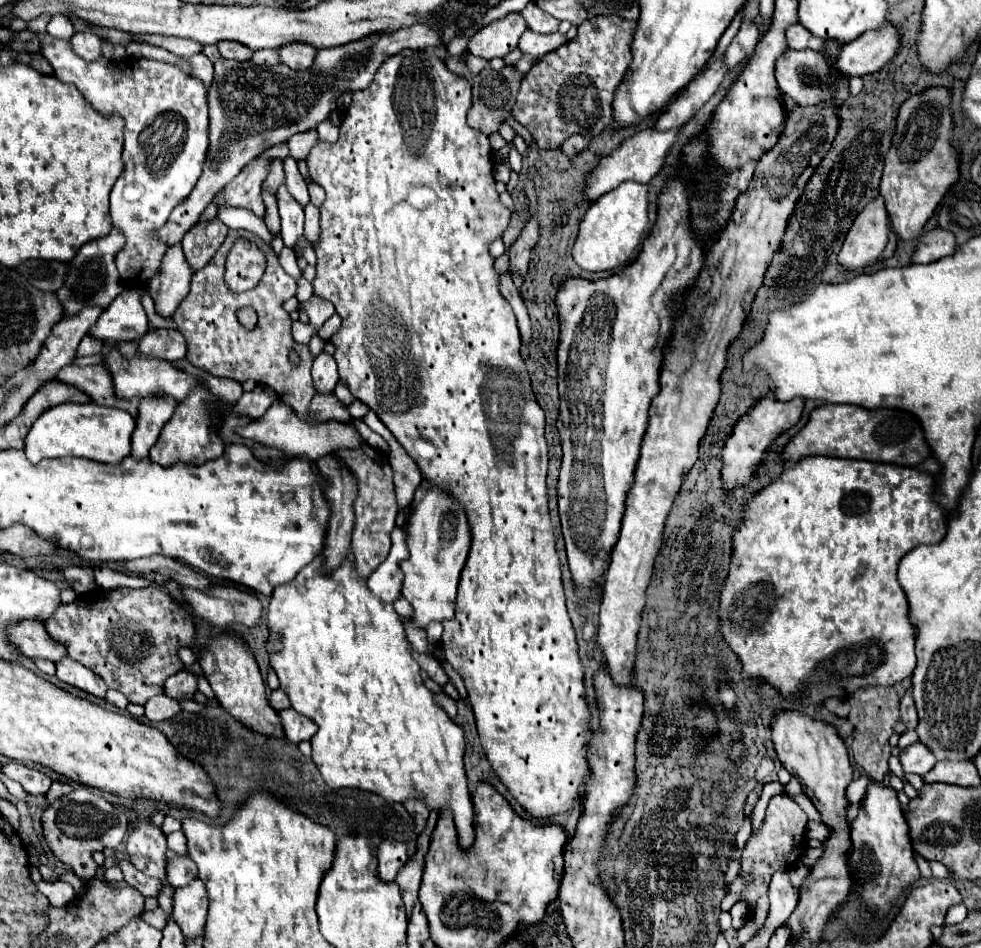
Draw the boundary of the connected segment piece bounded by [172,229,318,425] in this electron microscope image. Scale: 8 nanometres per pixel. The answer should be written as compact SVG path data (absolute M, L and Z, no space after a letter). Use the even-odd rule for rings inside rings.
M230 229L226 235L226 241L216 251L216 255L208 261L208 265L194 273L190 293L184 297L184 301L174 311L172 321L176 323L178 331L184 335L184 339L188 343L186 359L194 367L204 369L210 375L228 377L228 379L234 379L240 383L252 379L260 385L268 385L278 393L278 397L286 405L290 405L294 409L298 419L302 419L310 425L318 425L318 421L310 419L310 415L308 415L308 405L310 405L312 397L316 395L314 381L310 375L314 355L310 353L308 345L300 345L292 339L292 331L290 331L292 319L282 309L282 303L294 295L296 295L296 281L280 267L274 249L254 233ZM238 237L246 237L254 243L260 243L260 249L266 253L266 259L268 259L264 277L260 279L260 283L254 289L250 289L246 293L234 293L224 283L224 261L226 261L226 255L228 255L232 243ZM242 307L252 307L258 313L258 323L252 331L246 331L236 317L236 311ZM290 349L296 349L300 353L300 357L302 357L300 365L292 365L288 361Z

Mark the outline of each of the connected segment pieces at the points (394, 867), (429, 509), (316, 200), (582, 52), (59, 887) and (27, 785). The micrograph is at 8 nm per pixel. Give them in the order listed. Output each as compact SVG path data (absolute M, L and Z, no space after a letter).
M387 839L378 847L378 855L376 857L378 857L380 879L394 881L398 869L408 861L408 851L406 851L406 845L402 841Z
M422 481L412 501L412 513L408 517L408 549L410 557L400 563L404 573L402 597L414 609L414 615L408 621L418 629L426 629L434 621L442 623L454 619L460 571L464 569L470 549L470 529L464 509L448 493L428 481Z
M311 182L308 185L308 191L310 195L310 202L314 203L317 207L320 207L326 198L325 191L318 184Z
M592 17L584 27L578 27L576 39L544 55L522 79L512 115L532 133L540 149L560 147L572 133L598 135L610 125L612 95L632 61L630 43L634 29L636 21L624 17Z
M38 881L38 883L34 883L34 885L36 885L36 891L44 893L44 895L48 897L48 901L50 901L52 905L56 905L56 907L66 905L66 903L70 903L70 901L76 897L72 885L70 885L70 883L64 883L64 881L56 881L56 883Z
M8 763L2 767L2 773L12 781L18 781L30 795L46 795L52 779L36 767L26 767L20 763Z

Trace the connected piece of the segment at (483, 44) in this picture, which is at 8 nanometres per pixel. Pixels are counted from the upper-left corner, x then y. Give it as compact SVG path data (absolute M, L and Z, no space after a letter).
M520 13L508 15L508 19L500 19L500 23L492 23L480 29L470 39L468 51L486 61L494 57L506 57L510 51L518 47L518 39L524 31L526 27L524 27L524 19L520 19Z

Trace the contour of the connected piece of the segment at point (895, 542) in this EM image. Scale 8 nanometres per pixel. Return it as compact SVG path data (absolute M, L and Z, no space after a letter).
M802 457L790 465L774 483L764 487L758 495L748 501L746 519L734 533L734 559L730 565L728 579L720 595L720 623L724 641L736 651L742 661L744 675L758 675L778 687L784 697L796 697L806 703L822 703L828 697L848 697L852 691L868 685L896 685L910 677L916 667L916 627L908 617L908 599L902 585L896 579L900 559L916 545L932 545L944 539L948 527L948 511L936 501L936 481L930 473L914 467L902 467L892 463L874 463L840 457Z

